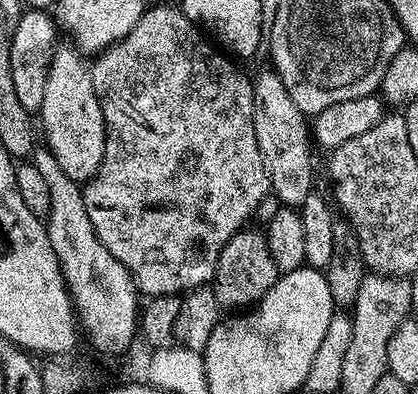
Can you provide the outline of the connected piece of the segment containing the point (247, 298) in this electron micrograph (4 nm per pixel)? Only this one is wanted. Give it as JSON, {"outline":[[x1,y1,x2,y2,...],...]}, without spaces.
{"outline":[[243,227,239,229,236,235,232,235,232,239,228,239,228,243,224,243,224,251,220,251,220,259,216,262,216,271,212,278,212,290,216,297,216,303,219,304,222,311,249,310,257,305,260,298,278,282,280,274,272,259,272,251,268,251,265,232,258,230,257,233,256,230,250,228]]}

